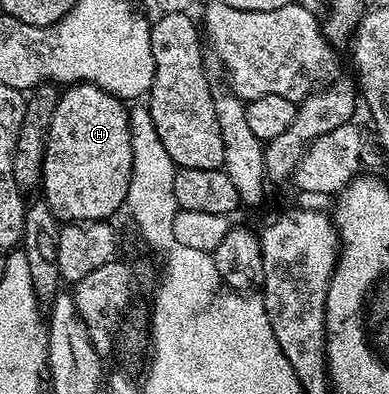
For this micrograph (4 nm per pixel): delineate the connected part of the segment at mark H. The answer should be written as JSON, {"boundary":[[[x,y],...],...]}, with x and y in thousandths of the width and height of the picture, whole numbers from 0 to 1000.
{"boundary":[[[213,211],[157,228],[118,345],[105,497],[152,563],[270,561],[324,515],[337,444],[334,297],[303,246]]]}

